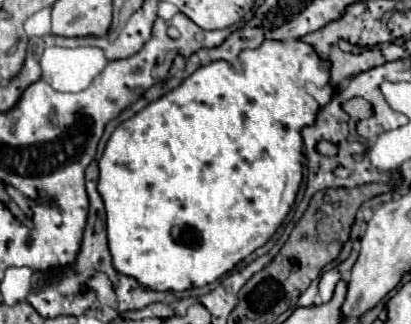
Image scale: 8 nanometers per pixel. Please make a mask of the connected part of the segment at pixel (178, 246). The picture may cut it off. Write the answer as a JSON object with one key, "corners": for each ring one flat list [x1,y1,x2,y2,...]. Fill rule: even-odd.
{"corners":[[267,40,255,50,243,50,239,54,241,70,235,70,229,62,217,60,207,66,201,66,195,70,189,78,183,80,183,84,169,94,161,96,159,100,145,106,141,112,137,112,133,118,121,122,115,132,111,134,107,148,99,160,99,194,103,196,105,210,107,210,107,234,109,234,109,250,113,256,113,266,121,274,127,274,135,278,137,282,143,282,143,286,151,286,155,290,189,290,199,288,209,282,215,282,225,272,233,270,241,260,245,260,253,250,263,246,277,226,283,222,287,212,291,210,295,196,299,192,299,184,303,180,303,138,301,130,305,126,311,126,315,122,315,116,319,112,317,100,309,94,307,86,325,86,329,82,329,70,331,62,325,60,315,52,315,48,303,40,291,40,291,42,279,42,279,40]]}

